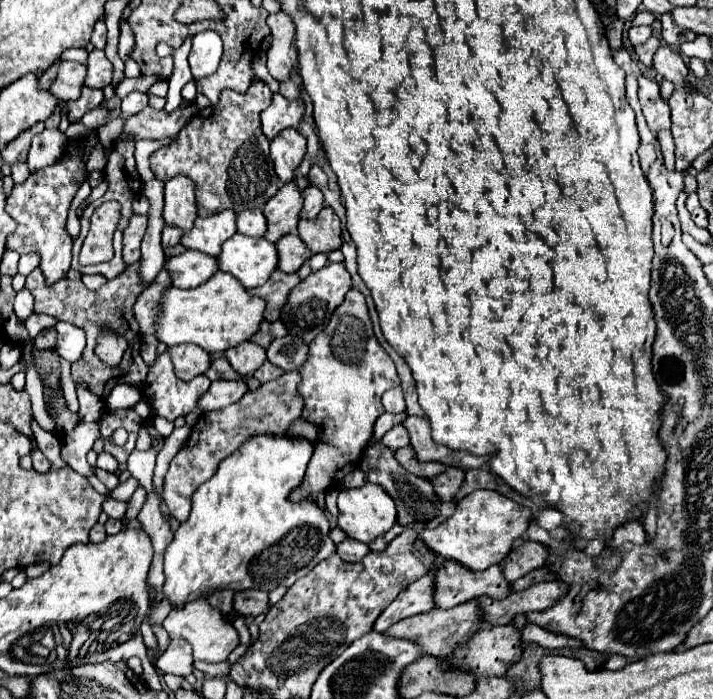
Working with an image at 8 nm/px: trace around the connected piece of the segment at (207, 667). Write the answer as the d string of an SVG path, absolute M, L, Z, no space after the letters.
M202 661L194 662L194 668L204 672L208 677L223 677L229 674L232 665L228 661L209 664Z

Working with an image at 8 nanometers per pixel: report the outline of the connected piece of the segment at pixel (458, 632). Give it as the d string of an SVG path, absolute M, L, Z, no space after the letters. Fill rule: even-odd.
M468 601L452 609L430 609L428 613L406 617L404 621L398 621L390 629L386 629L386 635L416 643L424 655L446 657L446 653L452 653L456 645L462 645L472 633L476 633L480 629L480 623L482 621L480 621L480 611L476 609L476 601Z

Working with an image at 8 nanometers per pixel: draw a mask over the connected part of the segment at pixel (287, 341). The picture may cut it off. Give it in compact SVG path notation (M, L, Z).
M286 335L282 339L274 339L266 355L272 365L284 371L292 371L304 365L304 361L308 359L308 345L304 345L304 341L296 341L294 337Z

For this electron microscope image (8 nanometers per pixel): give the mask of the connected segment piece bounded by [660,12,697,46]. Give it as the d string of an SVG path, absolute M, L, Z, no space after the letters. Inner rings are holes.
M670 12L661 15L662 39L671 46L680 46L687 41L693 41L696 34L692 31L679 31L679 27L673 24L673 19Z

